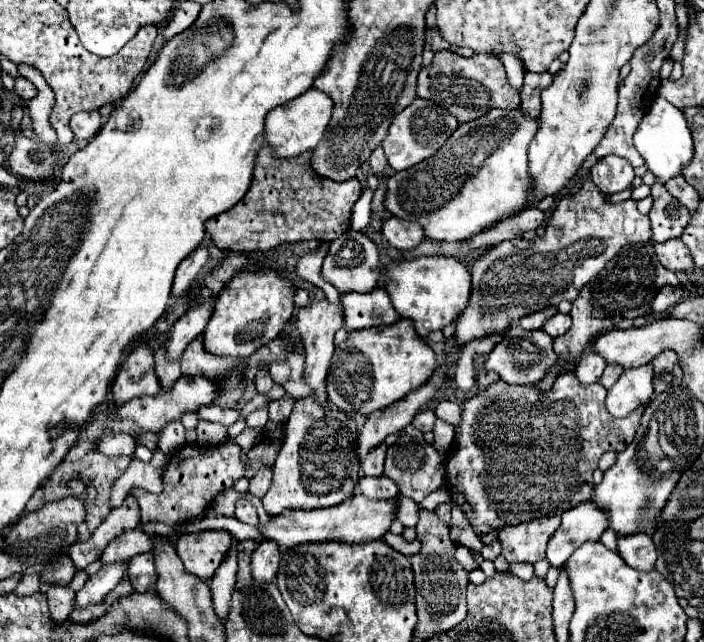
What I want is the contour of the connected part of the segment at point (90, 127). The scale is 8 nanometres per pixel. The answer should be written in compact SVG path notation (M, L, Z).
M81 112L71 118L71 130L81 140L91 140L101 128L99 112Z

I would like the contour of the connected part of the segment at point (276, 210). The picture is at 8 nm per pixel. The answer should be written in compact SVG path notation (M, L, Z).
M269 144L261 146L249 192L231 210L209 218L205 224L215 246L221 250L257 252L271 250L281 242L331 242L343 236L351 224L353 204L361 196L361 184L357 178L345 182L319 178L309 164L311 154L313 150L293 158L277 158Z

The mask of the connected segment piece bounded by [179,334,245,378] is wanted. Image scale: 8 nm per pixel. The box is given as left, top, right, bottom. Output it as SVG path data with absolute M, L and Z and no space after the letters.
M203 334L195 338L185 352L181 354L181 372L183 376L231 376L231 368L237 368L245 364L243 358L235 356L213 356L211 352L205 352L203 346Z

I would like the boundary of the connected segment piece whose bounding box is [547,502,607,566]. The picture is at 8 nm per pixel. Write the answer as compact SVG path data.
M585 502L561 514L561 526L547 544L547 560L553 566L563 566L569 556L587 540L599 540L607 530L605 514L593 504Z

